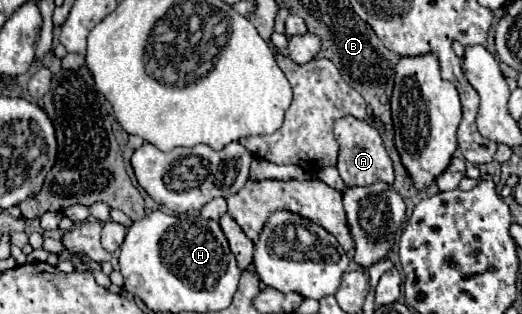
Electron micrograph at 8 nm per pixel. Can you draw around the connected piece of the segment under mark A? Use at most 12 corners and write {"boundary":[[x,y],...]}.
{"boundary":[[334,123],[346,187],[392,185],[394,169],[374,127]]}

